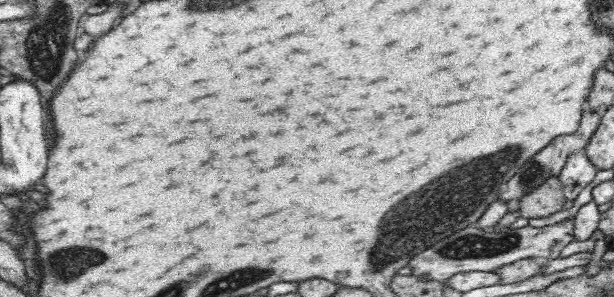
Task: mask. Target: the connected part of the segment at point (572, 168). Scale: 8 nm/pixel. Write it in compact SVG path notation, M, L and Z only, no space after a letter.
M583 151L572 153L558 175L566 199L577 199L577 195L595 179L598 170Z

